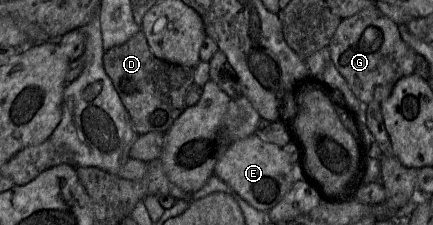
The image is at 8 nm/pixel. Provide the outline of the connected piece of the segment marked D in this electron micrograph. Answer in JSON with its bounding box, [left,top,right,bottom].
[103,30,194,135]

